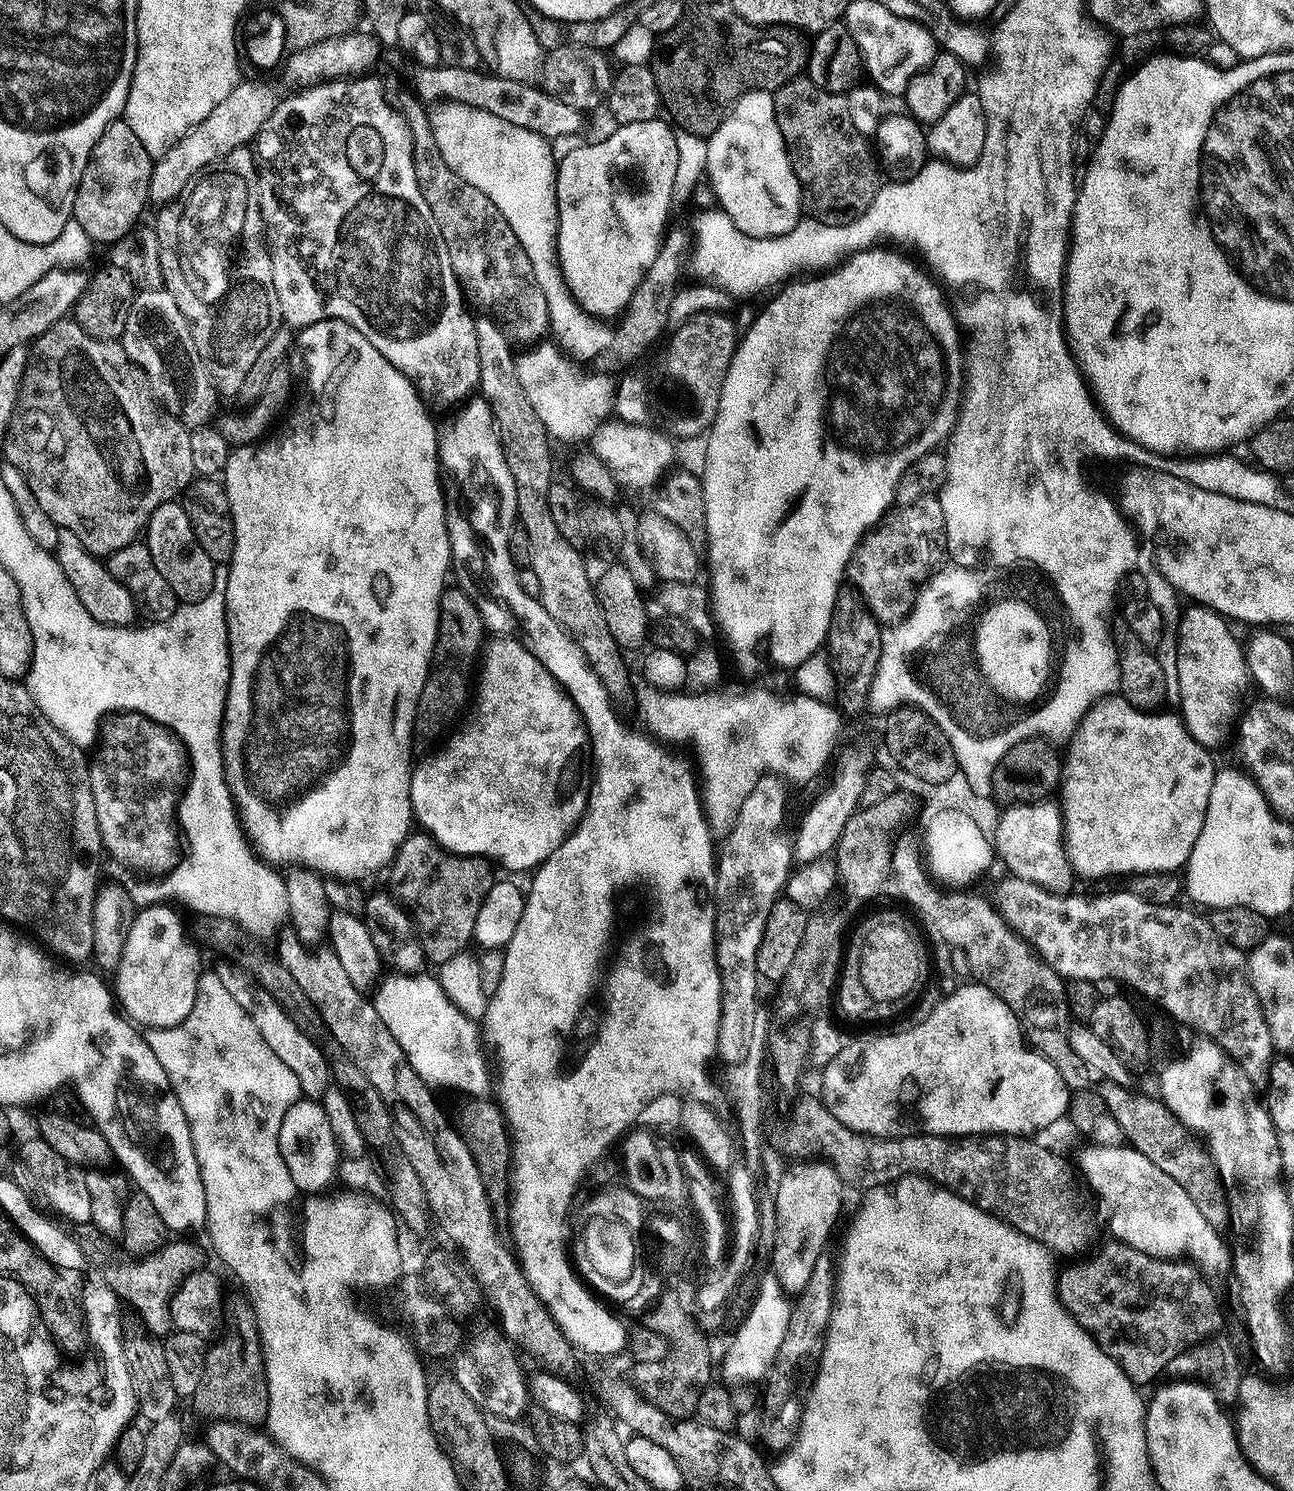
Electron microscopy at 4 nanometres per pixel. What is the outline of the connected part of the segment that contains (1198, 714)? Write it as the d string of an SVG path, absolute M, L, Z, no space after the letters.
M1193 603L1192 608L1184 612L1184 618L1179 621L1179 632L1177 634L1178 650L1178 690L1182 701L1182 719L1186 730L1192 733L1192 737L1204 748L1217 750L1224 744L1224 740L1231 741L1234 736L1234 718L1239 717L1242 712L1240 704L1240 684L1248 684L1250 677L1248 665L1242 659L1242 648L1232 644L1232 632L1226 625L1225 617L1219 616L1204 607L1202 604Z

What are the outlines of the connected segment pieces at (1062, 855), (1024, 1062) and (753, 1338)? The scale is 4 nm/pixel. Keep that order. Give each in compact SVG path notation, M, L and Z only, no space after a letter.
M1046 799L1037 804L1013 804L1003 811L996 824L994 852L1012 871L1009 873L1048 892L1071 893L1074 873L1064 849L1064 819L1060 817L1059 803Z
M964 988L964 992L956 992L956 996L952 996L952 1000L948 1000L948 1004L940 1004L940 1008L936 1008L936 1016L932 1016L932 1020L928 1020L928 1024L924 1024L924 1028L916 1028L916 1032L908 1032L908 1036L888 1036L888 1040L872 1040L871 1042L861 1042L861 1044L853 1044L848 1040L844 1049L822 1069L821 1076L824 1077L820 1080L821 1094L819 1093L819 1095L828 1112L834 1114L834 1118L838 1118L838 1122L842 1122L842 1126L860 1132L864 1136L881 1136L884 1140L913 1135L912 1120L917 1120L925 1133L934 1136L1032 1138L1044 1126L1065 1116L1070 1099L1070 1090L1064 1085L1064 1079L1058 1074L1058 1070L1054 1070L1050 1061L1029 1045L1015 1014L1006 1006L1006 1002L1002 1002L1002 998L998 998L989 988L984 990Z
M767 1275L761 1278L760 1285L756 1288L756 1297L753 1298L736 1337L729 1342L728 1349L724 1352L723 1379L729 1385L763 1381L768 1375L768 1367L774 1362L778 1346L782 1346L782 1334L786 1334L786 1322L792 1313L792 1304L775 1275Z

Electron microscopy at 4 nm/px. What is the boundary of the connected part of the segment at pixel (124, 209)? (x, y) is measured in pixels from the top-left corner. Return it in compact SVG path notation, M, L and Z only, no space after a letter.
M122 118L106 128L87 162L76 188L73 219L85 230L93 243L109 243L129 231L148 204L149 176L153 159L146 154L129 124Z

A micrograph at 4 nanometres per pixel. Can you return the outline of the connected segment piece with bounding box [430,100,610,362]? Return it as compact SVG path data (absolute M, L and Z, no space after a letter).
M449 100L443 101L431 109L431 126L434 134L434 141L436 141L438 150L441 151L442 158L446 160L446 165L450 166L451 170L454 170L455 174L460 175L475 189L482 191L486 194L486 197L490 198L491 202L494 202L494 206L502 214L502 218L510 224L514 234L517 235L518 242L522 244L522 250L526 252L530 263L534 270L534 278L537 279L538 286L541 287L542 294L546 298L546 306L548 307L548 328L550 332L553 332L555 343L559 349L567 356L571 357L576 362L583 362L582 360L592 360L601 355L604 349L607 348L610 339L608 330L604 330L600 322L593 322L573 301L570 299L569 293L566 291L565 285L562 283L562 277L558 271L557 265L554 263L554 217L556 215L556 166L558 163L557 157L552 157L553 145L549 141L545 140L543 136L534 134L534 130L522 130L522 126L514 126L514 122L506 122L506 118L498 118L498 114L489 114L486 110L478 110L478 106L466 106L462 102L450 102Z

